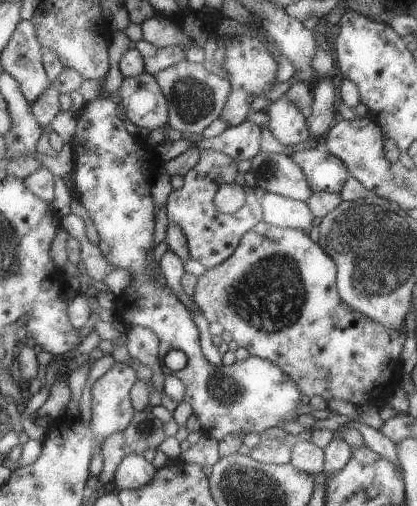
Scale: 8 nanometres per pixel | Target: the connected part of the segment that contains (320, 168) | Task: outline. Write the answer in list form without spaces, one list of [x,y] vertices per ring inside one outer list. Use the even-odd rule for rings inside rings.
[[[324,140],[309,150],[294,150],[288,154],[295,163],[303,169],[307,183],[314,191],[329,191],[341,193],[341,187],[352,177],[349,170],[340,159],[329,153]]]

